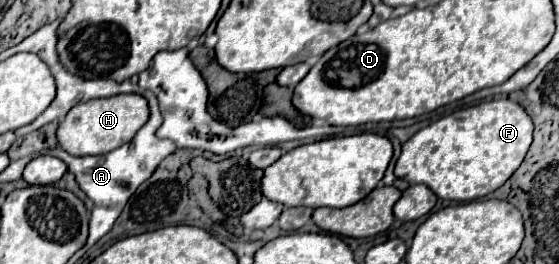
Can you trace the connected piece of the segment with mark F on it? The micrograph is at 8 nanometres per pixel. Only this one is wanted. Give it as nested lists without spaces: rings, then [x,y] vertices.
[[[490,100],[444,116],[402,144],[394,174],[410,184],[426,184],[438,198],[470,202],[500,188],[522,164],[532,144],[532,120],[512,100]]]

